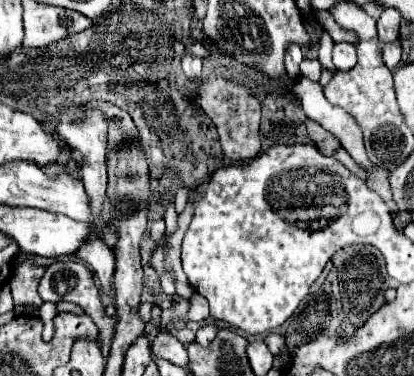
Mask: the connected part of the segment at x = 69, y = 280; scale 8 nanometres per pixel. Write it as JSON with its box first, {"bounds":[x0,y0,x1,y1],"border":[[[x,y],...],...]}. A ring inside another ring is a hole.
{"bounds":[38,258,116,360],"border":[[[64,258],[64,260],[56,260],[52,266],[46,268],[44,276],[40,278],[40,286],[38,286],[38,292],[42,296],[44,302],[60,302],[60,300],[68,300],[68,302],[76,302],[78,306],[82,306],[86,310],[86,314],[94,320],[94,324],[98,326],[98,346],[100,346],[100,352],[104,356],[104,360],[108,358],[108,352],[110,352],[110,344],[112,344],[112,336],[114,336],[114,330],[116,330],[115,316],[108,316],[106,314],[106,306],[102,304],[102,298],[100,298],[100,292],[98,292],[98,286],[94,284],[94,278],[92,278],[92,272],[82,264],[82,262],[76,262],[76,260],[70,260],[70,258]]]}

